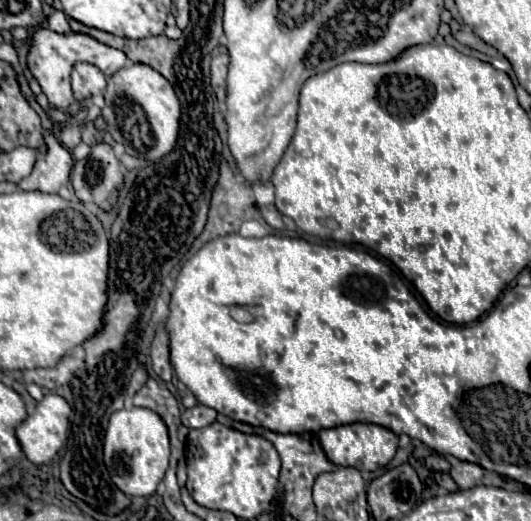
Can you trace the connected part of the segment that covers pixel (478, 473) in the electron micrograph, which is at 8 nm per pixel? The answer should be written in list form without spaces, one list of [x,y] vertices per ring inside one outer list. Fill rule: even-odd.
[[[446,457],[446,459],[452,465],[450,477],[458,483],[460,489],[472,489],[472,487],[478,487],[480,483],[482,485],[492,485],[492,487],[502,487],[502,483],[504,483],[500,475],[484,471],[480,465],[466,463],[466,461],[460,461],[456,457]]]

